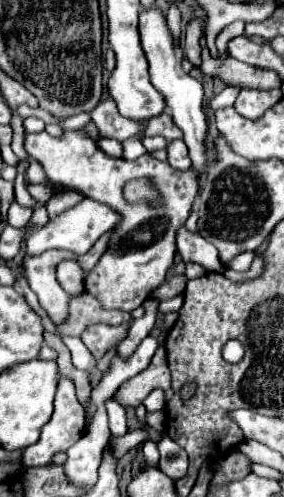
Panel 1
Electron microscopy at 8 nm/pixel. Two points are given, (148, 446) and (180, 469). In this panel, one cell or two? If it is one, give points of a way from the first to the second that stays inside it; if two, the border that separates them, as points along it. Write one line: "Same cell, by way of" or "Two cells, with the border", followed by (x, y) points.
Two cells, with the border (157, 443), (157, 447), (160, 453), (160, 459), (157, 465)

